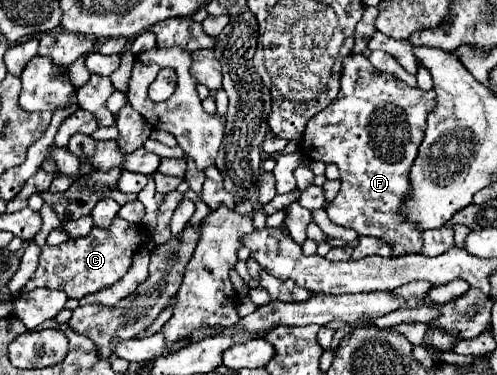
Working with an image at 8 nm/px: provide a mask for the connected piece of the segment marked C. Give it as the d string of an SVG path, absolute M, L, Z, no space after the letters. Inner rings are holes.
M43 204L41 218L41 229L34 237L35 242L43 250L39 268L37 268L35 276L27 282L27 286L21 290L21 294L31 292L39 286L47 286L47 288L63 290L69 298L79 300L87 294L109 288L125 276L125 272L129 270L129 266L133 262L133 256L139 252L139 248L143 248L143 240L149 238L149 232L141 224L129 224L127 220L115 218L111 222L111 226L107 228L93 228L87 238L67 240L59 246L47 246L45 229L51 232L57 228L57 214L55 214L55 210L51 210L49 204Z

